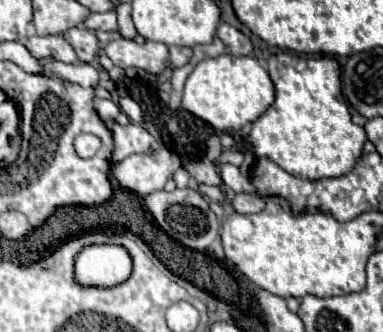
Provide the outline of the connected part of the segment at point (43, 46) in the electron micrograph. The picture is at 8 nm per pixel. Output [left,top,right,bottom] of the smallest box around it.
[24,35,78,63]

